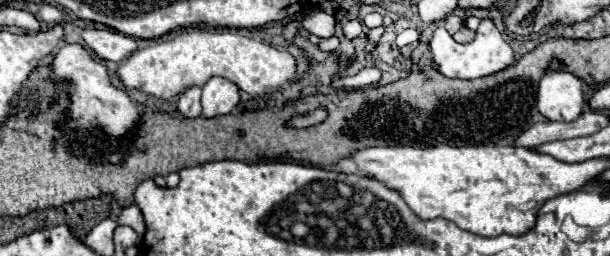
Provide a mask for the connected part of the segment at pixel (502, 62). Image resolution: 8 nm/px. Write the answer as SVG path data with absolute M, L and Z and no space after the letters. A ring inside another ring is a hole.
M484 18L476 30L476 38L470 44L458 44L444 26L438 26L430 38L430 48L434 54L434 62L438 64L438 70L448 76L448 78L464 78L464 80L474 80L482 78L488 74L494 74L498 70L508 68L514 64L514 54L510 44L502 38L500 30L496 28L492 18Z

